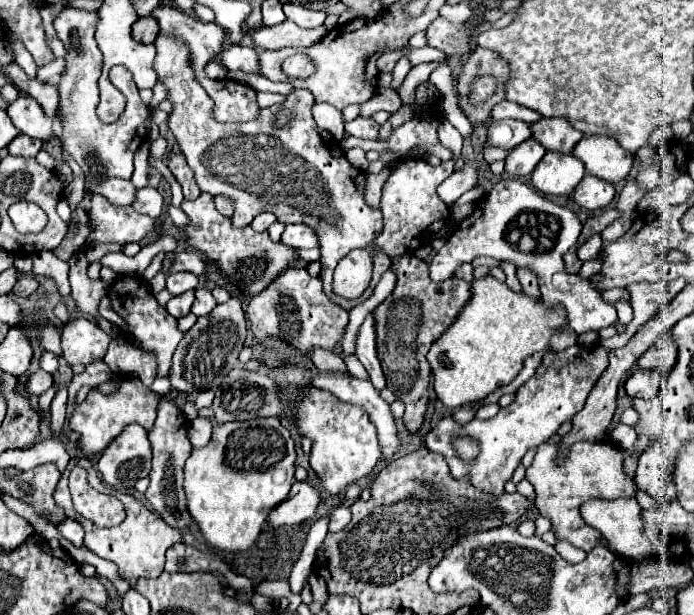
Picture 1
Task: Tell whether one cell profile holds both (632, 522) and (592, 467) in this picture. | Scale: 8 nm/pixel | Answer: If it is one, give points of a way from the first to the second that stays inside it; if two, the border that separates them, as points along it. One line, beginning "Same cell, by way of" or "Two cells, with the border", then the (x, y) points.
Two cells, with the border (602, 539), (601, 532), (593, 528), (590, 523), (585, 522), (585, 519), (581, 516), (581, 506), (592, 499), (613, 501), (635, 497)

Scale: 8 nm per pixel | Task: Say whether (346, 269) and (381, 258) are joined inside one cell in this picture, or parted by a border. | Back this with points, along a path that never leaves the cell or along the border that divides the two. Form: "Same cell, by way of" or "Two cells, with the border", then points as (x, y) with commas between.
Two cells, with the border (360, 299), (360, 297), (364, 294), (364, 291), (368, 290), (368, 287), (370, 286), (372, 280), (371, 250)

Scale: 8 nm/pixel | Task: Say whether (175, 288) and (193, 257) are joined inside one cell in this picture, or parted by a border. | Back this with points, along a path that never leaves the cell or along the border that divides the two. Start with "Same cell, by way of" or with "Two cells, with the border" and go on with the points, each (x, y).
Two cells, with the border (167, 275), (187, 271), (196, 274), (200, 279)

